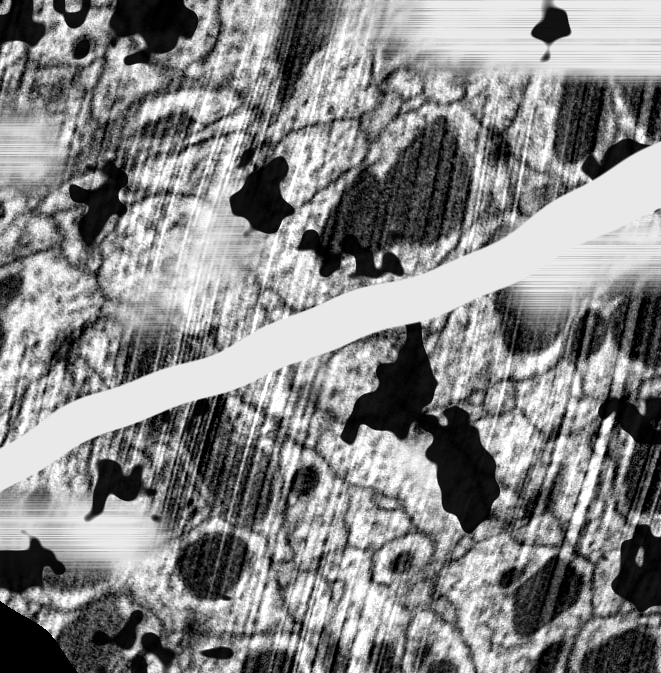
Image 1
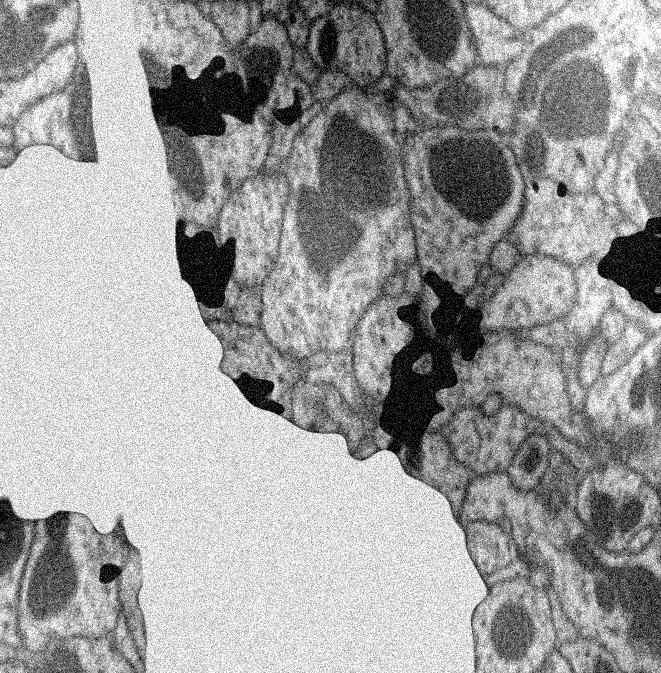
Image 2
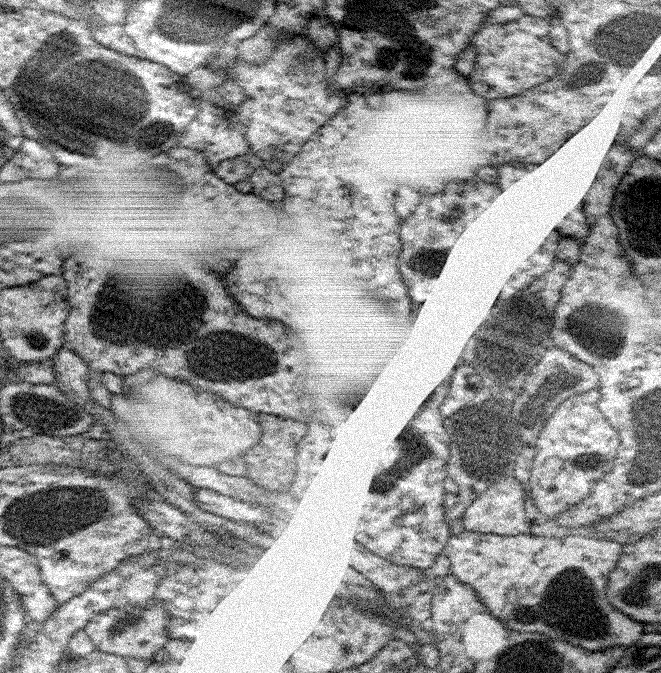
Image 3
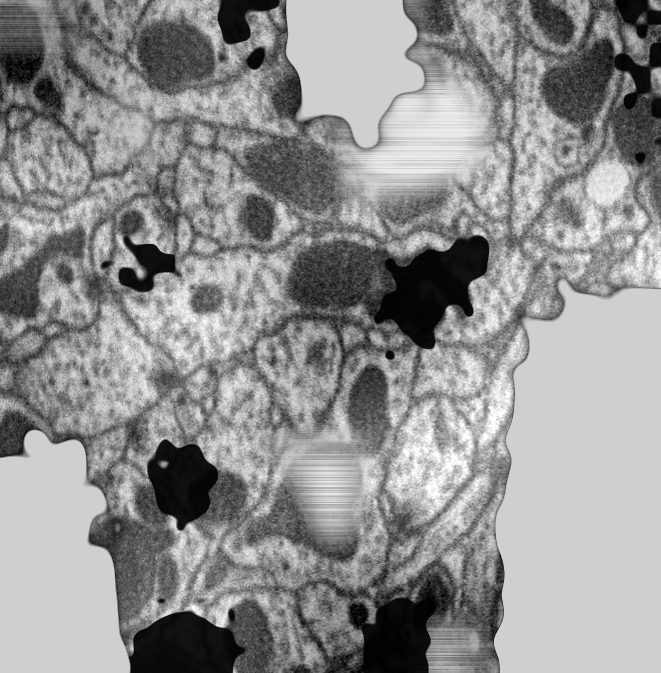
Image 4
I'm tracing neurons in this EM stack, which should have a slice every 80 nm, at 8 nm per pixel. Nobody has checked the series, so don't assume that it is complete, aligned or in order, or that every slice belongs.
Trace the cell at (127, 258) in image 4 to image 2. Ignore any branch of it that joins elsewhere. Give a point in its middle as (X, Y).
(526, 471)

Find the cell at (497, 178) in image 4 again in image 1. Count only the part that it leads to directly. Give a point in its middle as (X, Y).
(97, 347)

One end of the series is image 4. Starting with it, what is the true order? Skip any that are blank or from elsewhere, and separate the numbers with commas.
4, 3, 1, 2

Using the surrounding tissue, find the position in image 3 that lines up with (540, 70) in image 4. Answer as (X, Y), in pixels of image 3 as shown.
(588, 570)

